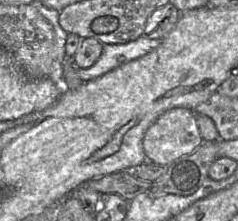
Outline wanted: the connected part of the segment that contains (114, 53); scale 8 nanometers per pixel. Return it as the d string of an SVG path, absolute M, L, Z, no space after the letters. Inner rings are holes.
M143 35L125 44L103 44L103 50L98 60L89 68L77 69L79 78L85 82L135 60L155 49L160 39L149 39Z

